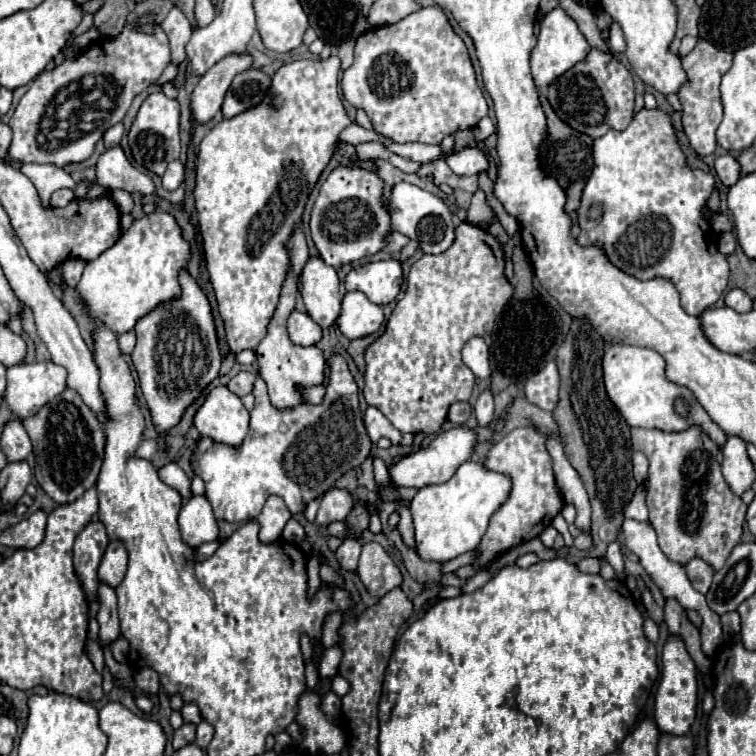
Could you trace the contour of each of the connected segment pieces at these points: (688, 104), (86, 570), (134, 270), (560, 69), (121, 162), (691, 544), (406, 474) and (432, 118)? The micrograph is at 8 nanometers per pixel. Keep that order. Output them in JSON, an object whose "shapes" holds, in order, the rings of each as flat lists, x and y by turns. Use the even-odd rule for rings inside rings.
{"shapes":[[[698,42,696,48,680,58,682,68,688,80,680,86,678,98,682,102,682,126,690,140,690,146,698,156,708,156,716,150,716,128,722,120,722,102,720,102,720,80,732,66,732,54,716,48,710,42]],[[90,522,74,542,74,570,82,582,88,600,98,600,98,564,108,546,102,522]],[[154,212,152,216,136,220,112,248,86,264,76,294,94,322,108,326,114,334,130,332,138,318,154,310,160,302,178,296,180,288,176,274,186,266,188,256,188,244,174,216]],[[554,8,552,12,548,12,544,16,544,20,540,22,540,34,538,34,538,42,532,50,532,76,534,82,540,90,544,90,544,86,550,86,556,78,560,78,566,70,570,70,574,64,582,62,590,52,590,44,586,42,586,38,582,36,582,32,578,30,576,22,562,10,562,8]],[[112,146,98,156,96,182,104,188,124,188,128,192,154,194,154,182,126,160,120,146]],[[632,428,630,436,632,448,650,460,646,504,662,552,678,564,686,564,698,556,714,570,722,568,732,548,740,542,746,522,746,504,726,488,718,462,720,448,700,428,686,432]],[[458,426,458,428,446,430,446,432,440,432,428,446,420,448,416,454,402,458,398,464,390,466,390,476,396,482,396,486,412,486,412,488,448,482,456,474,458,466,462,466,464,462,470,460,476,444,478,444,476,430,472,430,468,426]],[[438,6,422,8,406,16,398,24,370,28,368,32,364,32,354,48,354,64,344,70,340,84,344,98,354,108,362,108,368,114,374,132,398,144,440,144,442,138,452,136,458,130,474,128,478,120,488,114,488,104,476,84,476,72,470,62,466,44,452,30,446,14]]]}

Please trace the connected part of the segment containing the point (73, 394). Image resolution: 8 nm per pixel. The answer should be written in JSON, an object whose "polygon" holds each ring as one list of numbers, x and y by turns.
{"polygon":[[64,390,54,402,44,404,34,416,20,418,20,422,34,446,34,476,56,504,74,502,96,484,106,446,104,426,98,424,98,418,86,408,76,390]]}

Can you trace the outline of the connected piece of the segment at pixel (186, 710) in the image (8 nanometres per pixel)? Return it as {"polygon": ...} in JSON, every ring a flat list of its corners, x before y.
{"polygon":[[184,702,184,706,182,706,180,712,182,712,184,722,194,722,194,724,198,724,198,722,202,720,200,710,198,710,198,706,196,706,194,702]]}

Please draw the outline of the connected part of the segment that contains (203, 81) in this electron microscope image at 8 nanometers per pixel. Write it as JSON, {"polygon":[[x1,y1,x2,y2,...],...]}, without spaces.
{"polygon":[[250,54,228,56,200,78,198,86,190,96,190,112,196,124,208,124,220,112,230,80,238,72,242,72,242,68,250,66,252,66]]}

